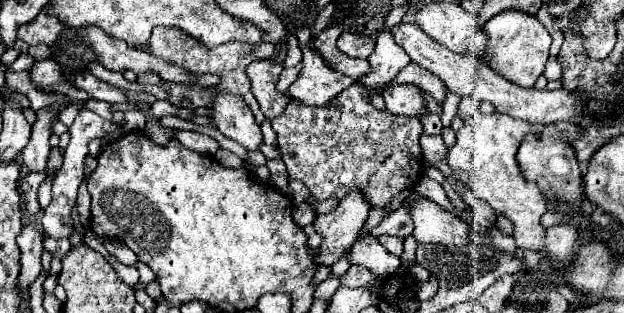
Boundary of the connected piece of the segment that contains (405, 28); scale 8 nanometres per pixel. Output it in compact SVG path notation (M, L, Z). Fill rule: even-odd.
M412 22L396 24L392 28L392 34L394 34L394 40L406 50L410 60L418 62L420 66L424 66L430 72L434 72L436 76L440 76L442 82L446 84L446 88L452 92L458 92L462 98L468 94L474 94L480 100L492 102L498 112L504 112L512 118L526 120L532 124L554 124L560 120L576 122L576 118L580 116L580 98L576 98L572 92L566 92L564 88L554 90L554 92L536 90L536 88L520 88L514 82L508 82L506 78L502 78L496 70L492 70L484 62L478 62L470 56L460 56L460 54L448 50L446 46L442 46L440 42L434 42L428 34L424 34L424 30L420 30L420 26L416 26Z

